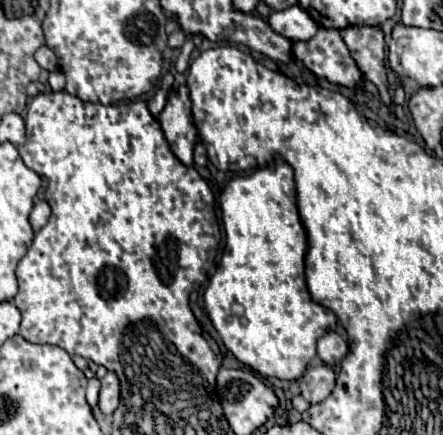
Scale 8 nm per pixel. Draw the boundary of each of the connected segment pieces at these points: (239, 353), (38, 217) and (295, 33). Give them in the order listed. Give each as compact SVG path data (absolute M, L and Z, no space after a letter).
M279 163L275 167L257 169L251 175L233 177L223 189L219 203L229 253L223 253L203 293L209 319L223 339L223 345L255 373L287 381L299 379L317 355L317 339L335 330L338 319L333 311L311 299L305 285L303 259L307 253L307 233L295 205L293 169L287 163Z
M37 201L35 207L33 207L33 211L31 211L31 217L29 217L31 227L33 227L35 231L39 231L39 229L47 223L49 215L51 215L51 207L49 207L45 201Z
M291 5L281 11L271 11L269 25L271 29L275 29L275 33L291 41L307 41L319 31L317 23L299 5Z

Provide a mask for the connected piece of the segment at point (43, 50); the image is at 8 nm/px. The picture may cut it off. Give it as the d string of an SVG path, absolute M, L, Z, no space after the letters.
M43 45L43 47L37 49L37 53L35 53L35 61L37 61L43 69L47 69L47 71L55 71L55 69L57 69L55 53L53 53L47 45Z

